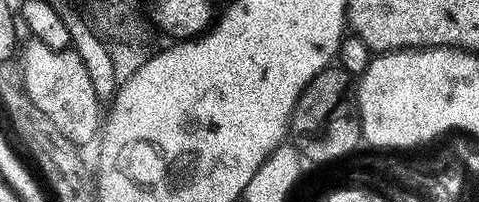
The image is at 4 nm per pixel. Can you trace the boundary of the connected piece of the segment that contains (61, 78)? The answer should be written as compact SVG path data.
M36 41L26 42L23 49L25 52L21 51L19 55L19 82L25 88L27 97L36 105L39 113L47 115L51 125L55 125L55 129L59 129L67 141L79 149L85 149L99 135L99 102L84 61L72 49L56 51Z

